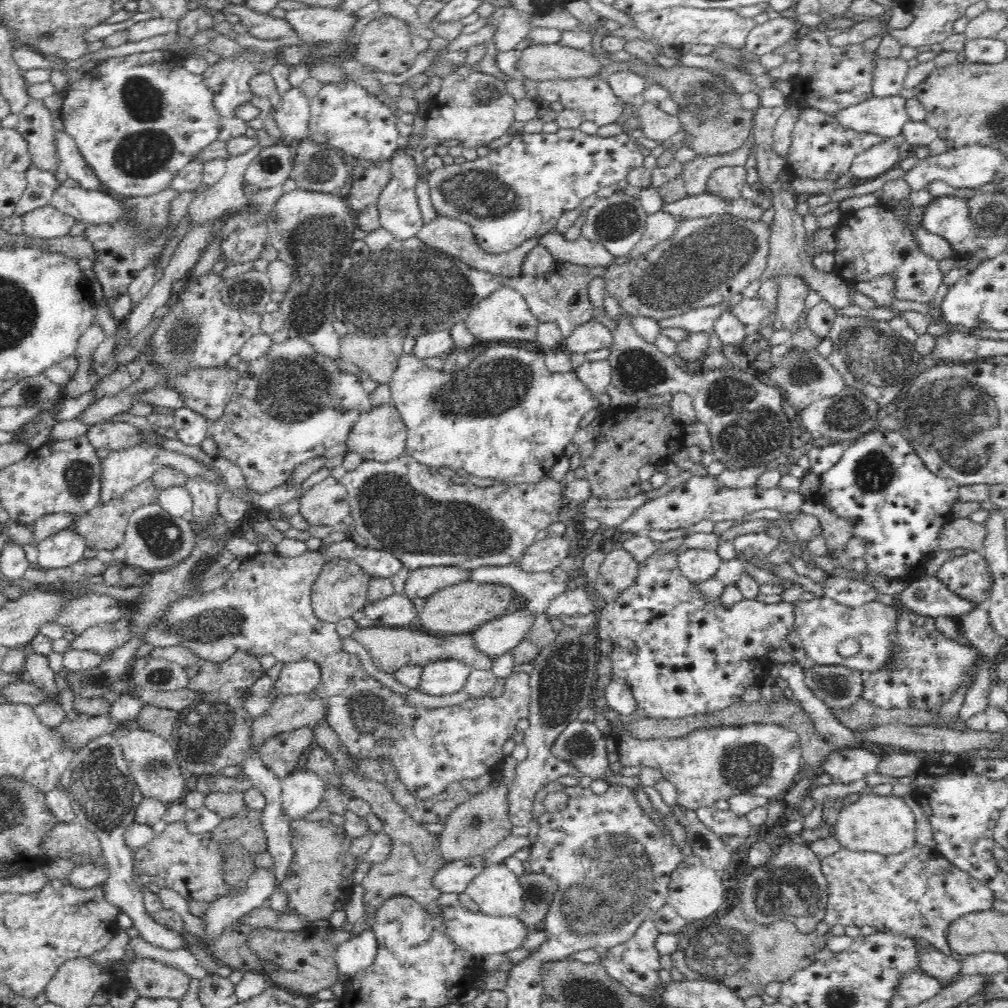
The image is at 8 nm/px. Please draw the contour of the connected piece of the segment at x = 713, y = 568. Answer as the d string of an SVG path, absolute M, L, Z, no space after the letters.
M688 549L678 558L681 573L692 582L706 582L716 576L723 559L713 550Z

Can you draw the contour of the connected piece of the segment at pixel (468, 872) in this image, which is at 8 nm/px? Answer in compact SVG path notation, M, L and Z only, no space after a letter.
M474 856L466 860L449 862L434 878L433 883L442 892L461 893L467 889L468 883L484 870L484 856Z

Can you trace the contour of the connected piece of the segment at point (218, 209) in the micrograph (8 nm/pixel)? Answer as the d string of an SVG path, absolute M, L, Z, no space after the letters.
M256 143L248 152L226 159L226 170L222 178L205 191L197 193L188 205L188 231L208 224L210 220L220 221L226 211L249 204L248 194L242 184L245 172L254 157L263 149Z

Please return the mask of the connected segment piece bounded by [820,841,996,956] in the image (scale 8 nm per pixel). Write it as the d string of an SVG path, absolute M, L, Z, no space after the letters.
M917 841L906 850L900 852L900 854L877 854L870 853L869 851L856 851L847 850L847 848L840 848L838 852L830 854L830 856L824 856L820 860L820 869L822 869L823 877L826 879L827 886L827 905L824 913L824 918L829 926L873 926L878 931L892 931L892 933L906 933L908 935L918 935L919 937L925 938L933 944L933 948L942 951L946 956L952 956L952 949L947 944L946 933L947 928L951 922L954 922L957 918L964 916L965 914L977 913L980 911L992 909L992 903L996 899L992 889L988 888L982 881L970 876L964 870L957 868L954 864L951 864L943 855L937 853L930 846L924 846L919 844Z

